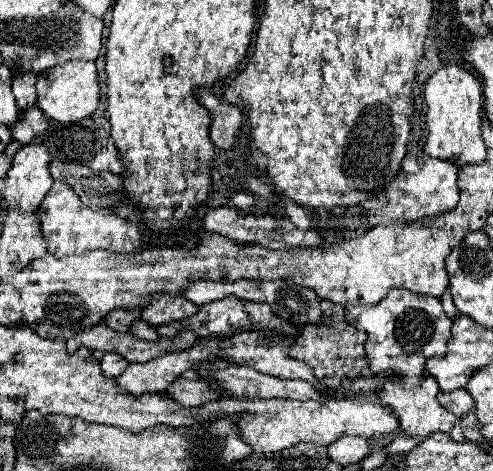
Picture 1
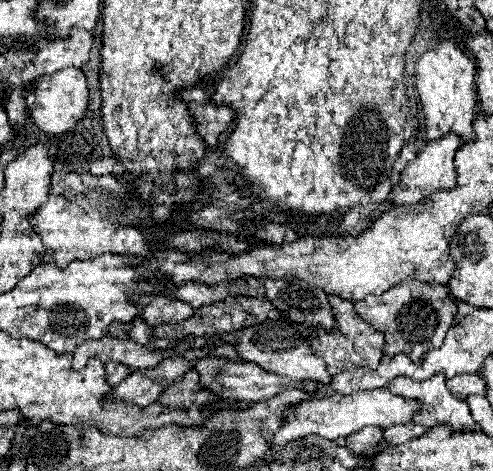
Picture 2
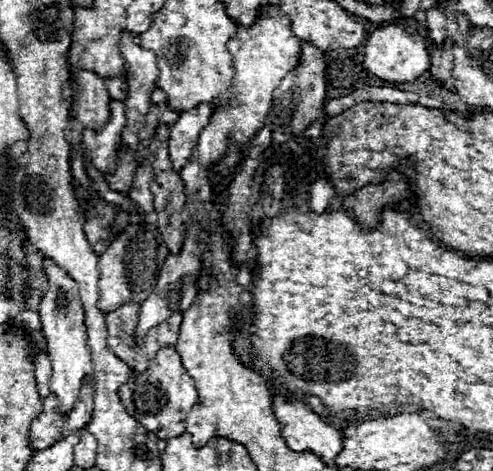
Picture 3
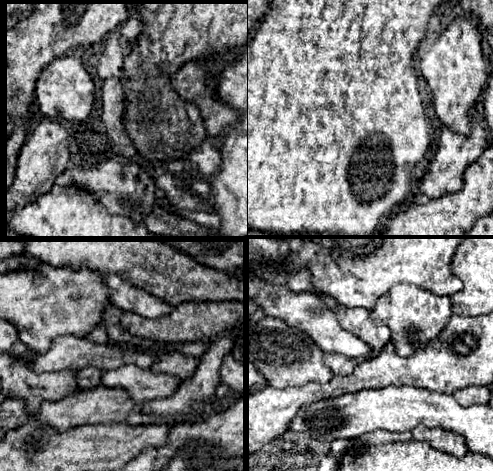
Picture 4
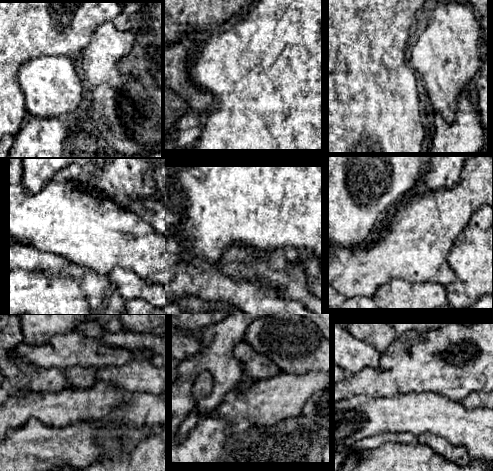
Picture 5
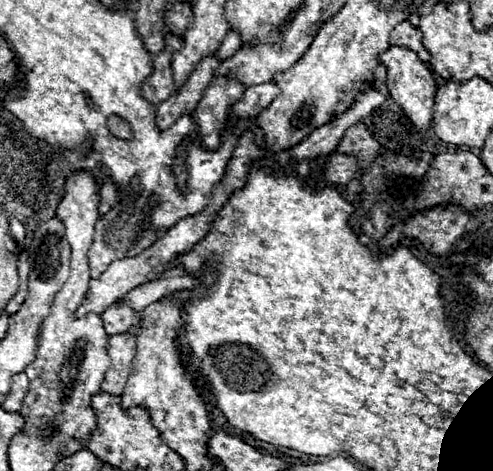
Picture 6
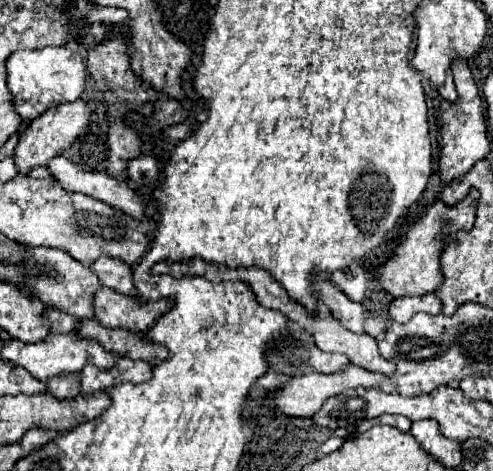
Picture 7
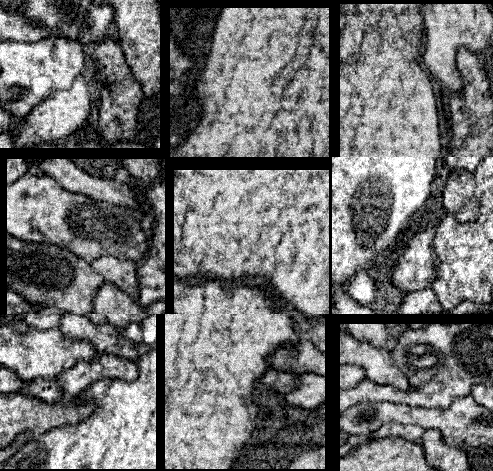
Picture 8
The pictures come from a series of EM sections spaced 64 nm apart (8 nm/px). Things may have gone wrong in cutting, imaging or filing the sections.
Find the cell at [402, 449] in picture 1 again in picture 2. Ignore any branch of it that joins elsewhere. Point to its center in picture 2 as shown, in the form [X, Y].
[394, 435]

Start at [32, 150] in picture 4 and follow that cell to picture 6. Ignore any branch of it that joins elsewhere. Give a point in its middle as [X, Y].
[411, 87]

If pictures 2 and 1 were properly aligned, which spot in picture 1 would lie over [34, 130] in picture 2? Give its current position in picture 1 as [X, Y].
[40, 118]

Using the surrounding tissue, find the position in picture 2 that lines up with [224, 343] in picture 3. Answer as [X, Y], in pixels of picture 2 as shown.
[355, 250]

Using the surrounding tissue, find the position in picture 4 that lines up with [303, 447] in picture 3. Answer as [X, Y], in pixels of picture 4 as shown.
[458, 175]

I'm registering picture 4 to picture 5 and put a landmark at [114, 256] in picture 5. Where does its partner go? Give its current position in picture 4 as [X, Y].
[100, 260]

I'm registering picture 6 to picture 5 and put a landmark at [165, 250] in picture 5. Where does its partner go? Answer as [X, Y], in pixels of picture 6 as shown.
[269, 165]

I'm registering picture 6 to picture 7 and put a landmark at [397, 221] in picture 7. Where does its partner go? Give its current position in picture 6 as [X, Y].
[203, 380]

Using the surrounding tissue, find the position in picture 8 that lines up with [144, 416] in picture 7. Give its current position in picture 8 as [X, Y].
[136, 414]

